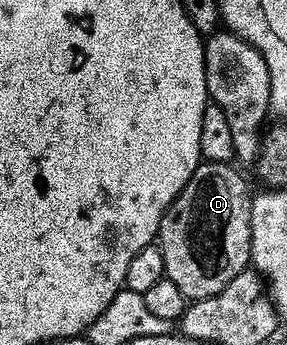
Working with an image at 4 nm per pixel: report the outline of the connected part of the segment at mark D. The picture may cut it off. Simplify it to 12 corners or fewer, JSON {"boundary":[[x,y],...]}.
{"boundary":[[203,161],[159,224],[191,301],[251,265],[252,194]]}

